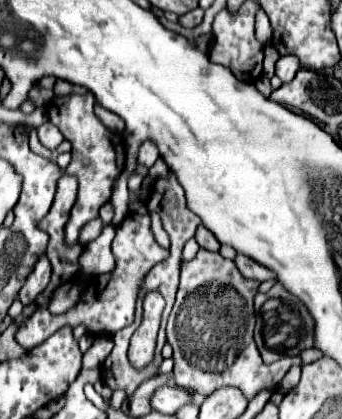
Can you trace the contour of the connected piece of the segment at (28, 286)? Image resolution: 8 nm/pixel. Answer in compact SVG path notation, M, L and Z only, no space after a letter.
M41 254L31 270L31 274L27 276L27 280L23 282L21 290L19 290L19 300L23 304L29 304L31 300L35 300L51 282L51 264L47 260L45 254Z

